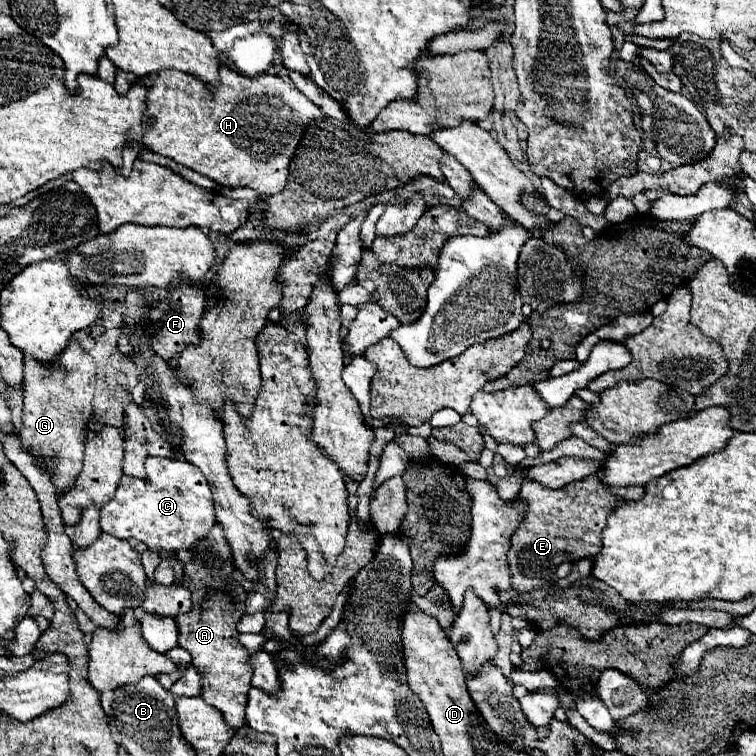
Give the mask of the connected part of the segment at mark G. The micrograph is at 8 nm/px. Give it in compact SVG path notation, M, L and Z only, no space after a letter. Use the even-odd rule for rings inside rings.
M71 342L55 362L39 362L25 354L25 406L21 442L45 458L57 492L69 490L83 462L83 438L95 394L95 362L79 342Z

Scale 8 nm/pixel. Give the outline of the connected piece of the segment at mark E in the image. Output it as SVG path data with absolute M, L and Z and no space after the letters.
M587 476L579 482L571 482L563 488L551 490L539 482L525 480L519 488L519 500L525 500L527 514L519 522L517 530L511 536L509 548L509 566L513 572L513 588L525 592L535 588L537 580L549 582L555 580L555 566L561 562L577 562L599 554L601 534L607 524L607 516L621 504L629 500L639 500L645 490L641 486L629 486L623 490L623 496L615 496L613 490L601 484L597 476Z

